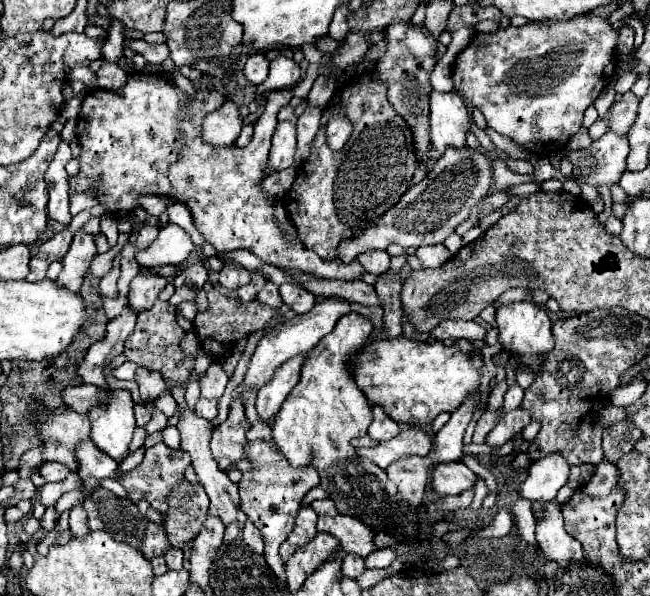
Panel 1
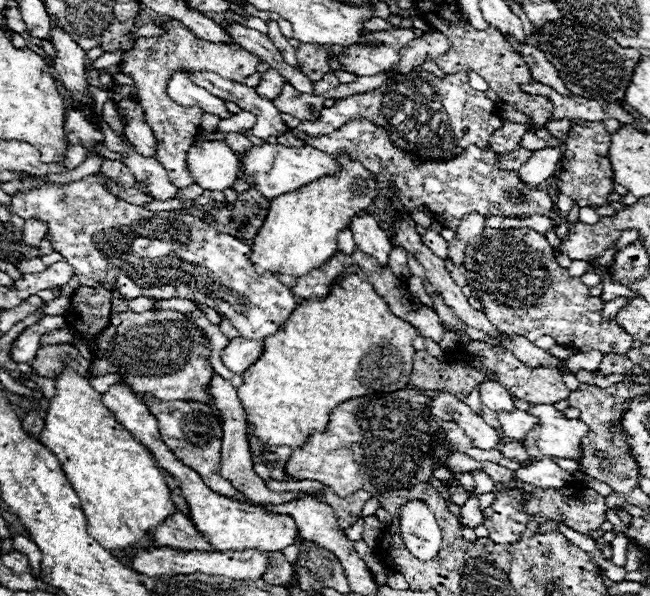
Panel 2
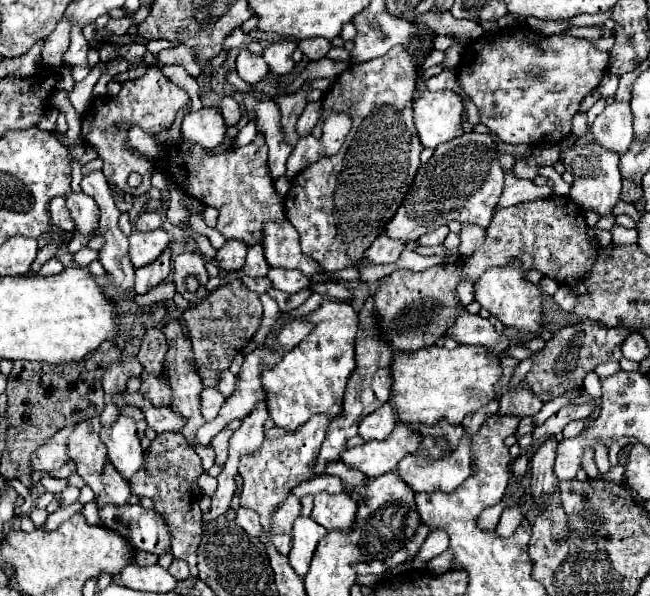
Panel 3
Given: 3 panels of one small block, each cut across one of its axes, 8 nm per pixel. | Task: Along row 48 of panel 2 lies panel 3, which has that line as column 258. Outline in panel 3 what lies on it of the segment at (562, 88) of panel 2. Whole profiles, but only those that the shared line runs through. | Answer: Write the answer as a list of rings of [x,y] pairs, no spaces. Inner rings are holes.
[[[240,508],[238,514],[236,514],[236,524],[246,530],[250,536],[260,536],[262,534],[262,526],[258,522],[258,514],[256,512],[250,512],[248,508]]]

